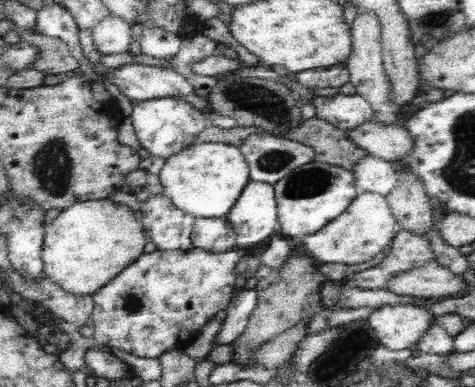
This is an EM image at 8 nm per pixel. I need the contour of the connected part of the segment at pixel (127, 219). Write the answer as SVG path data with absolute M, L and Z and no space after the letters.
M104 200L75 202L60 210L43 245L42 262L46 275L75 295L93 295L111 278L144 254L147 244L142 221L124 204Z

